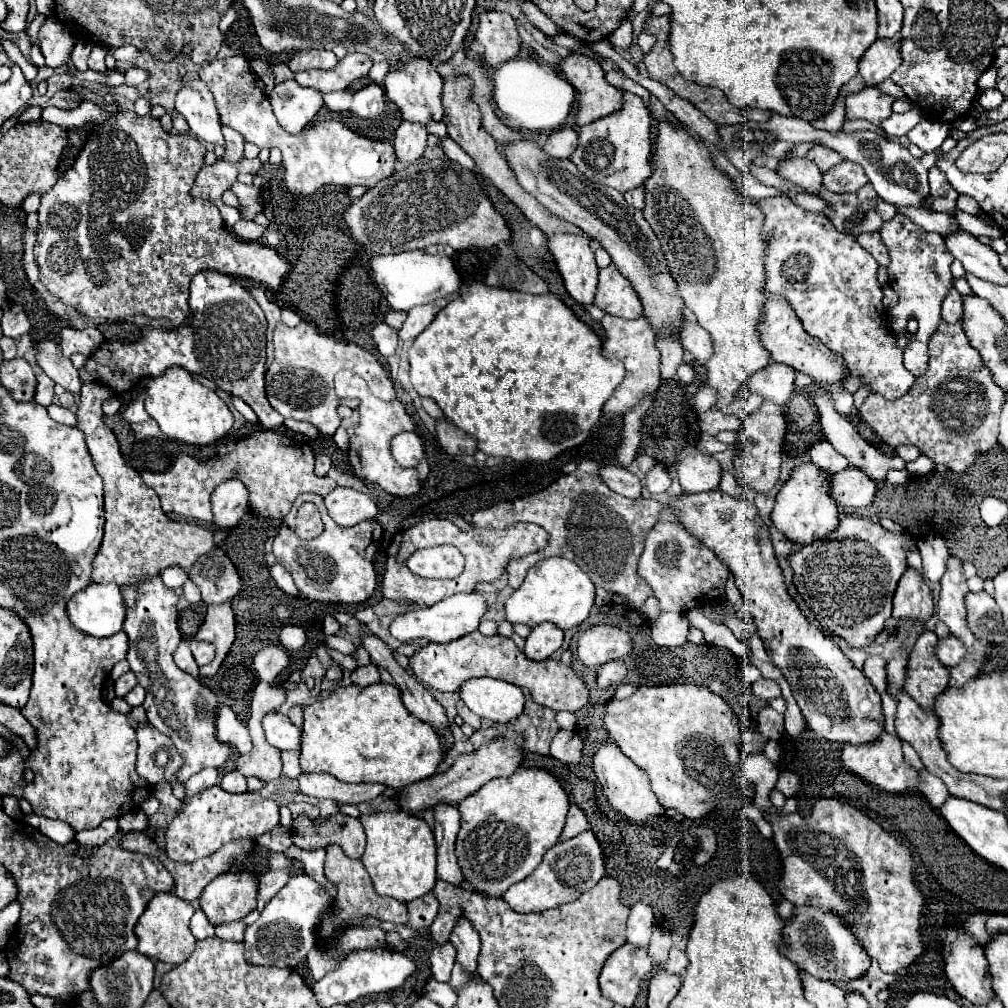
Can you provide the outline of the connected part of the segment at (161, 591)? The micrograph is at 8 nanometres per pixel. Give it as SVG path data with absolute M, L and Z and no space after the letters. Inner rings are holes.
M161 577L139 581L121 591L125 601L123 631L129 635L127 661L137 675L137 681L147 691L143 709L147 711L149 723L163 735L169 735L177 753L183 757L184 763L176 775L177 782L185 783L206 767L218 769L227 761L229 747L219 743L216 737L217 697L211 689L203 687L195 677L183 673L173 663L173 649L183 637L177 627L179 597L163 585Z

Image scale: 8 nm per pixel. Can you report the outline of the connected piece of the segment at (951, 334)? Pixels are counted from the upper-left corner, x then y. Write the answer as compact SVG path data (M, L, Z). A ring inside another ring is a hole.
M961 319L955 321L955 323L945 323L945 321L941 321L941 325L937 327L937 331L931 335L931 341L929 341L929 369L927 369L925 375L917 377L917 381L915 381L915 385L911 387L909 393L905 393L901 399L895 399L895 401L887 401L887 399L881 397L879 393L871 393L871 395L865 399L865 403L861 405L861 417L873 427L873 431L875 431L887 445L891 445L891 447L899 447L899 445L907 445L907 443L917 445L923 455L931 457L935 463L947 465L949 469L951 469L951 453L979 453L979 455L981 455L981 453L985 453L985 451L989 451L989 449L997 443L999 417L1001 417L1001 407L1003 407L1003 391L991 381L991 373L985 369L985 365L983 365L979 353L969 345L967 335L965 335L963 329L961 329L961 323L963 323Z

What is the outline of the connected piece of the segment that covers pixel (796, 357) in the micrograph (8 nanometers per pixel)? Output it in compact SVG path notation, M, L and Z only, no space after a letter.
M767 297L765 309L767 309L767 315L759 327L759 333L761 333L763 345L767 347L767 351L771 353L771 359L775 363L789 365L789 367L809 375L817 383L841 383L843 381L843 377L847 375L845 359L839 353L829 351L825 345L821 345L821 341L817 341L809 333L805 333L801 321L797 319L791 305L783 297Z

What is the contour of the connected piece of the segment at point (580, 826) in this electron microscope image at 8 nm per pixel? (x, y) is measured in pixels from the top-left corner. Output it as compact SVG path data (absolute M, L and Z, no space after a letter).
M571 803L569 805L569 813L567 813L567 823L563 827L563 833L561 833L561 839L567 841L567 839L573 839L577 837L577 833L585 831L587 829L587 819L585 819L585 813L575 805Z

